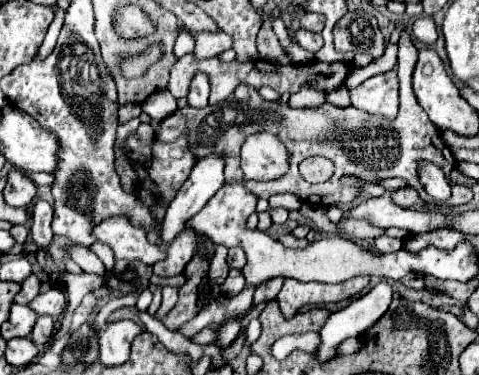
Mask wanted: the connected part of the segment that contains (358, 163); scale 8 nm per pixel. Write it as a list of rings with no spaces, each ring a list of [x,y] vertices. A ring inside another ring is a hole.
[[[407,30],[399,36],[399,62],[397,62],[397,74],[403,74],[403,104],[399,108],[399,116],[395,120],[387,120],[383,116],[371,116],[365,114],[353,106],[349,108],[335,108],[333,104],[323,104],[317,108],[301,108],[293,110],[287,104],[279,102],[265,102],[259,92],[251,86],[239,86],[231,98],[207,106],[207,108],[181,108],[173,112],[169,118],[165,118],[155,132],[155,140],[159,142],[175,142],[181,134],[187,134],[189,150],[195,154],[195,158],[205,158],[205,154],[223,154],[225,156],[225,182],[227,184],[243,184],[247,190],[251,190],[257,198],[271,198],[273,194],[291,192],[299,196],[303,202],[315,204],[315,202],[351,202],[359,192],[357,188],[347,188],[339,184],[339,178],[343,174],[353,174],[363,178],[365,182],[373,182],[379,178],[401,178],[411,188],[417,190],[423,202],[429,203],[429,196],[423,192],[421,184],[417,182],[417,168],[415,160],[423,158],[429,162],[439,164],[445,170],[445,176],[449,178],[451,170],[455,168],[455,156],[451,150],[443,144],[439,128],[427,118],[425,110],[417,104],[413,88],[411,88],[411,74],[417,62],[417,46],[413,44]],[[255,130],[265,130],[275,134],[283,144],[287,144],[287,150],[291,152],[291,166],[283,178],[271,180],[271,182],[255,182],[245,180],[243,170],[239,166],[239,150],[247,136],[255,134]],[[309,156],[325,156],[333,160],[335,174],[323,182],[323,184],[309,184],[301,178],[297,166],[309,158]]]

